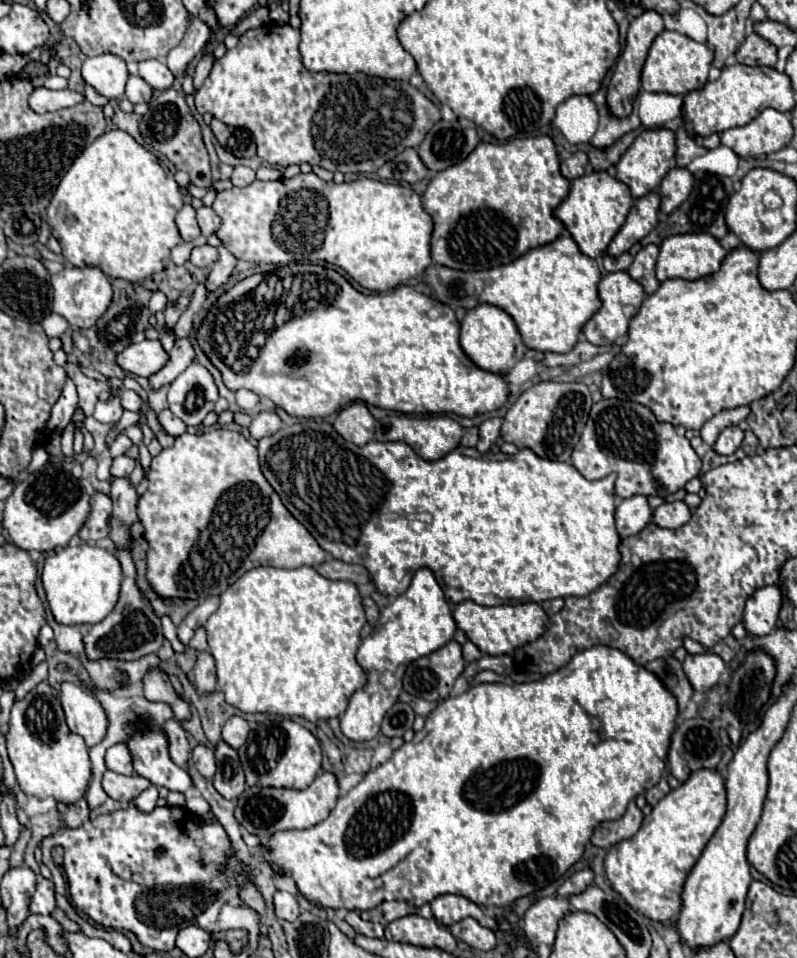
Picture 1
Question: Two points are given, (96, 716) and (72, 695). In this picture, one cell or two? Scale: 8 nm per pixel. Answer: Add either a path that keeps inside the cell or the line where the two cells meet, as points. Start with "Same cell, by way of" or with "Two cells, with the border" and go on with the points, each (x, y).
Same cell, by way of (85, 704)

